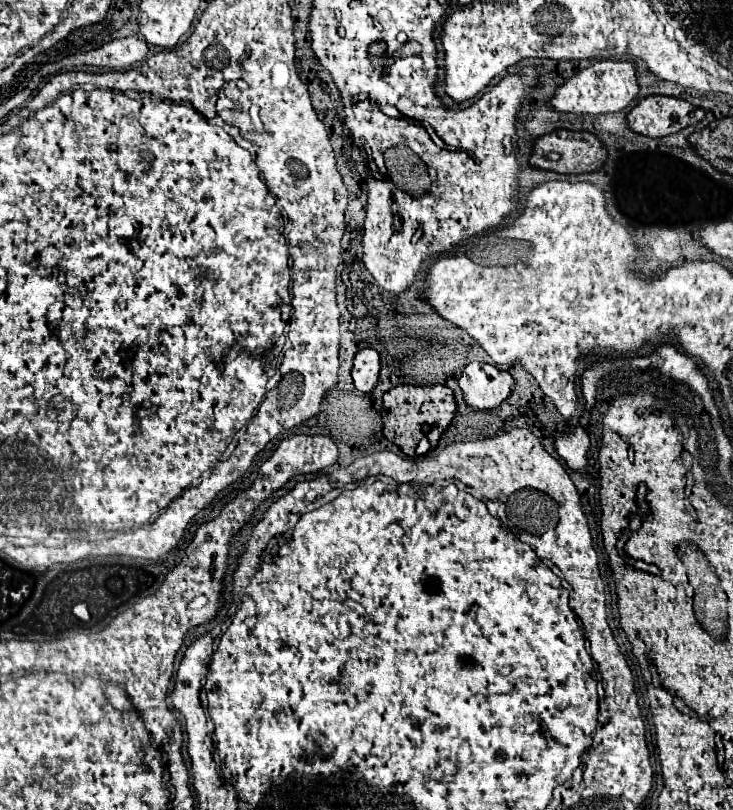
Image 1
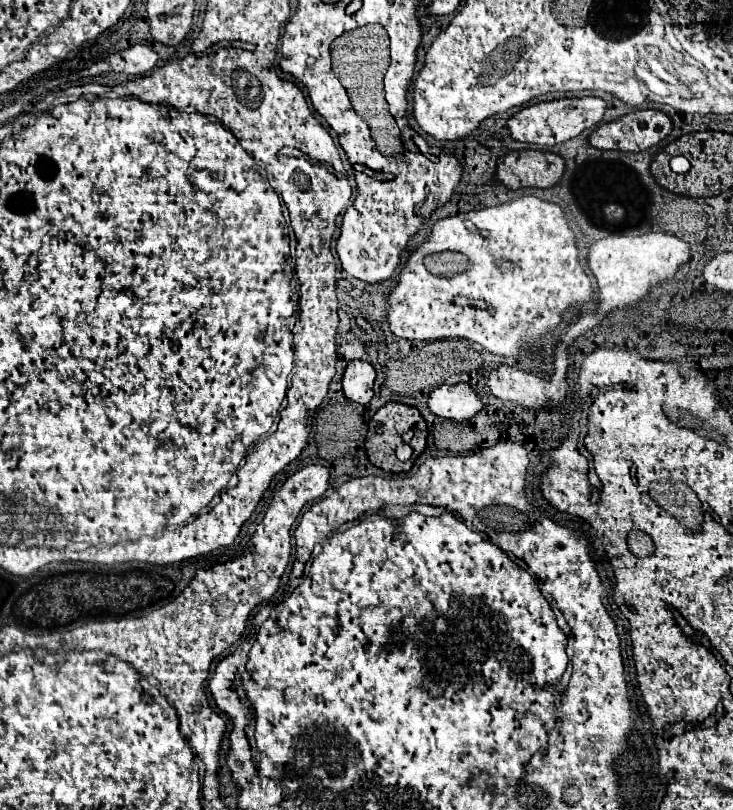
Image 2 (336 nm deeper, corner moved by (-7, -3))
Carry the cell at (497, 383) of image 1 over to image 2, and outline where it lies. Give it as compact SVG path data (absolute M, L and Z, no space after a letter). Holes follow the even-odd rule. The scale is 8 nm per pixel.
M442 384L430 392L428 408L434 416L448 420L468 420L476 416L484 404L468 384Z

